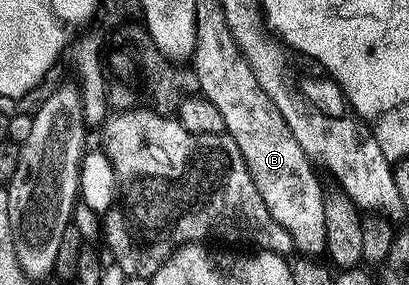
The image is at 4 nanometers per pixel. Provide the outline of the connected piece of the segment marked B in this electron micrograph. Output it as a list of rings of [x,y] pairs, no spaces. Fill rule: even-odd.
[[[216,23],[200,25],[200,41],[198,49],[192,53],[190,67],[196,70],[199,94],[210,100],[222,115],[224,131],[238,145],[250,169],[250,177],[254,185],[258,185],[266,209],[270,209],[270,217],[290,233],[292,246],[297,252],[308,257],[319,256],[327,245],[326,195],[320,188],[317,168],[295,141],[277,106],[258,85],[229,31],[224,31],[224,27]],[[220,41],[228,41],[228,47],[220,47]]]

